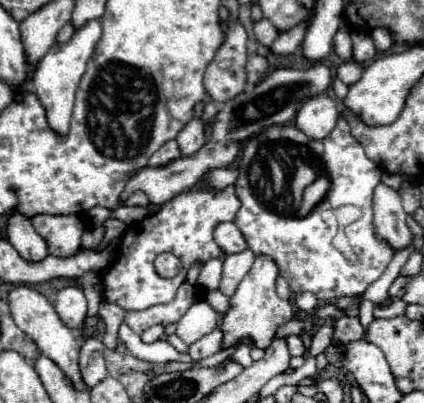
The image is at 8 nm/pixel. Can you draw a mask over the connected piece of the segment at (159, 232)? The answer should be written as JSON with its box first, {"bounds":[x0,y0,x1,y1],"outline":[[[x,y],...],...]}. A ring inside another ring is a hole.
{"bounds":[102,186,240,310],"outline":[[[234,186],[220,192],[190,190],[182,192],[162,206],[160,212],[148,214],[144,220],[126,226],[116,258],[106,272],[102,272],[102,296],[124,310],[146,310],[156,304],[166,304],[174,298],[178,286],[186,280],[186,272],[196,262],[208,262],[220,256],[220,248],[212,238],[214,226],[226,220],[234,220],[240,208]],[[162,252],[174,254],[182,262],[182,270],[174,278],[162,278],[154,270],[154,258]]]}

